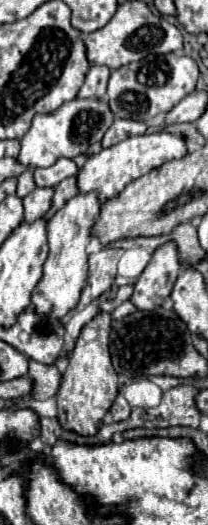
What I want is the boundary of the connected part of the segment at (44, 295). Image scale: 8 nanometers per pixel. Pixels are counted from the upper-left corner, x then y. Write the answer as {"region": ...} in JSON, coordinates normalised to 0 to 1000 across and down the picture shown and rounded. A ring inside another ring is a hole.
{"region":[[[466,368],[361,371],[341,383],[313,387],[236,421],[226,421],[226,459],[236,459],[236,490],[207,505],[207,531],[168,547],[149,562],[149,577],[168,596],[226,600],[255,608],[313,604],[341,589],[370,585],[380,562],[418,539],[428,516],[428,486],[418,467],[438,459],[438,436],[476,413],[476,383]]]}

